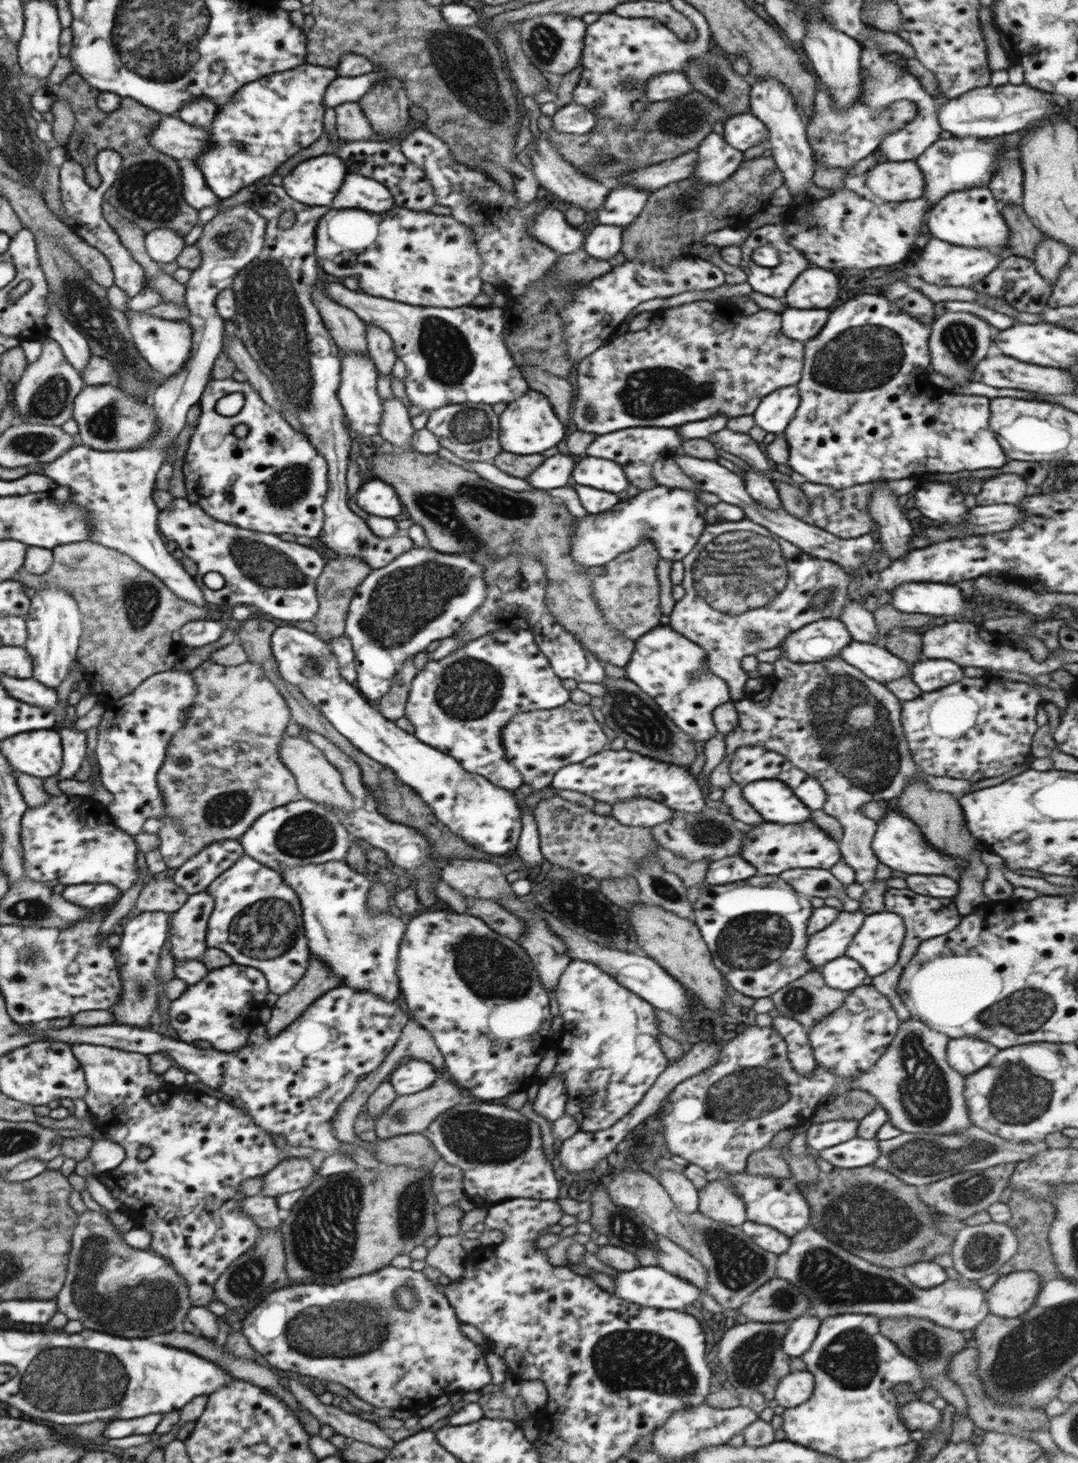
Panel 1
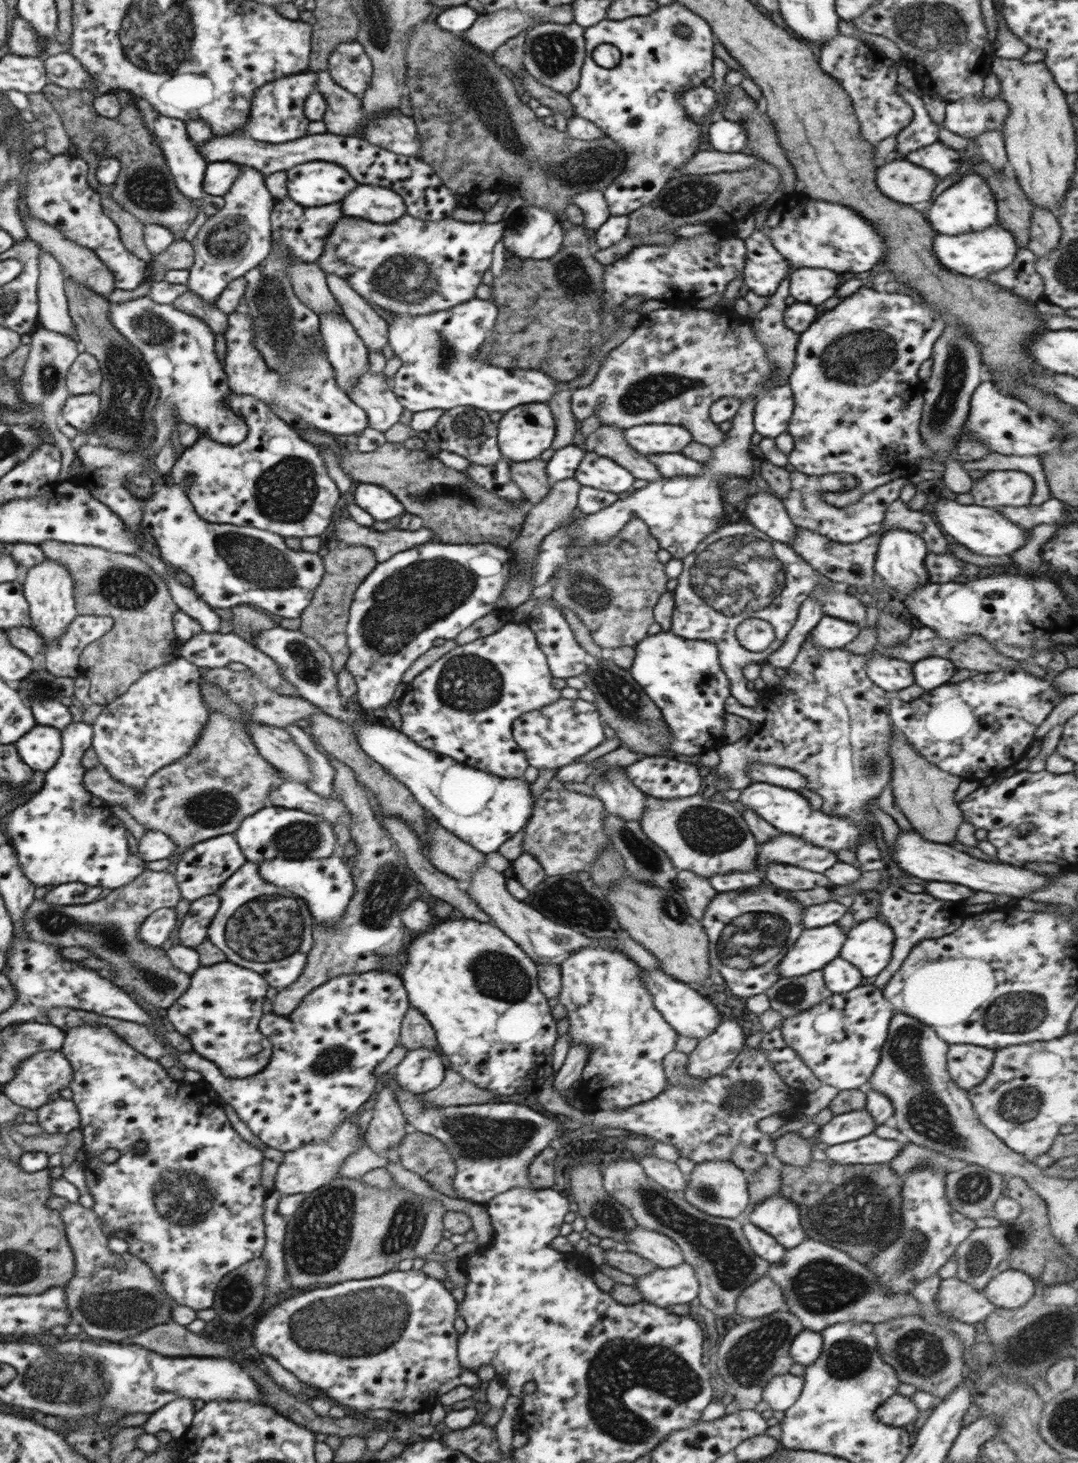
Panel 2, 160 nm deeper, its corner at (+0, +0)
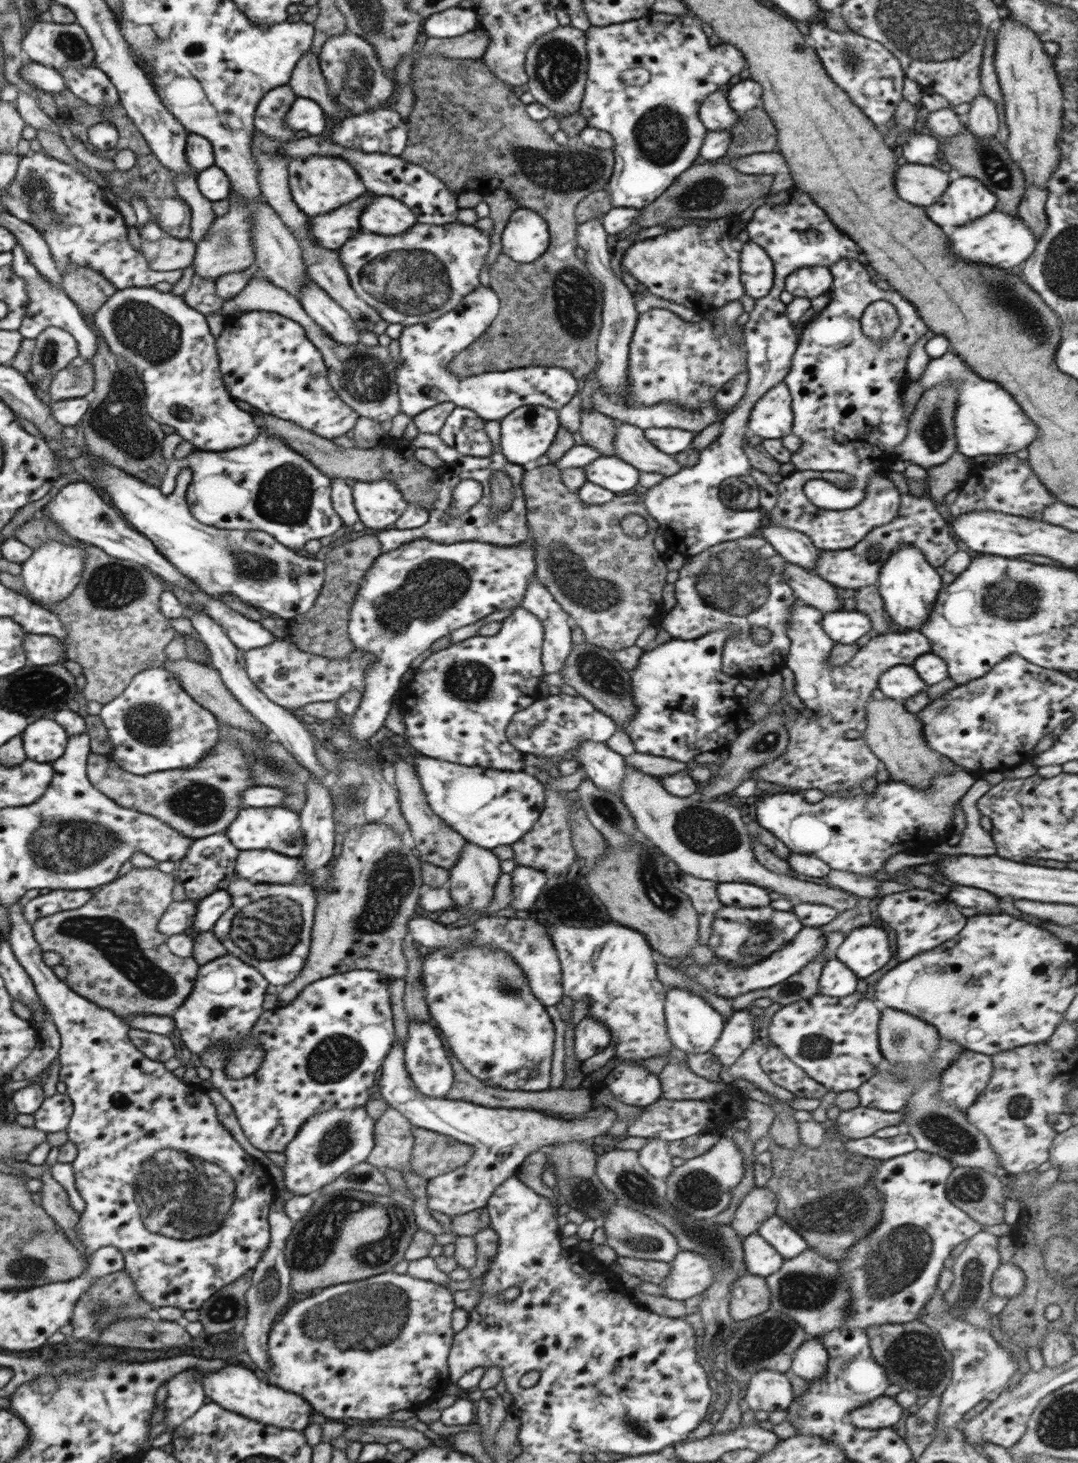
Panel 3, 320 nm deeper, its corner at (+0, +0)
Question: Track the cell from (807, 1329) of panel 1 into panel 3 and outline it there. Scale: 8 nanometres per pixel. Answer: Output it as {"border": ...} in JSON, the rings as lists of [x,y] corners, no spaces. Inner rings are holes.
{"border":[[[808,1337],[794,1352],[790,1369],[796,1376],[811,1384],[825,1375],[828,1357],[822,1341]]]}

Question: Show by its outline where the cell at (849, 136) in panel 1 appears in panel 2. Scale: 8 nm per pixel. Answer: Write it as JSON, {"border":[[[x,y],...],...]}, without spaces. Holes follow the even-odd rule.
{"border":[[[839,34],[836,40],[821,46],[819,64],[848,94],[861,124],[861,137],[872,146],[876,146],[884,138],[897,136],[903,128],[911,124],[913,108],[900,94],[896,94],[897,69],[902,62],[890,60],[874,45],[867,45],[856,38]]]}

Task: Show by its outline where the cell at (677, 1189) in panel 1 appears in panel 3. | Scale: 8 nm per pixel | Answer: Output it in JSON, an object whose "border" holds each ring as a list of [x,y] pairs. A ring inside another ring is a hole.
{"border":[[[649,1138],[639,1150],[640,1164],[657,1179],[665,1178],[673,1171],[672,1156],[668,1152],[669,1141],[663,1138]]]}

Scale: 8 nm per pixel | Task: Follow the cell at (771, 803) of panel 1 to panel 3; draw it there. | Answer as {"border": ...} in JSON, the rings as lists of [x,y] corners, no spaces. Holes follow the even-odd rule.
{"border":[[[960,770],[956,774],[936,776],[934,782],[925,791],[904,784],[888,782],[877,784],[873,793],[862,789],[852,792],[830,793],[816,803],[806,801],[802,792],[780,793],[776,789],[761,785],[756,795],[750,800],[756,803],[756,818],[762,828],[777,836],[796,854],[814,855],[823,860],[831,869],[845,870],[864,877],[874,876],[882,871],[893,854],[927,855],[936,844],[945,842],[953,834],[954,805],[961,800],[967,790],[974,784],[976,775]]]}

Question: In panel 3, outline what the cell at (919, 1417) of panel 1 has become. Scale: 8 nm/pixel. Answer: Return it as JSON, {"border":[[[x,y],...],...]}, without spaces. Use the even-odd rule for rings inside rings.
{"border":[[[879,1396],[867,1405],[855,1408],[847,1414],[847,1421],[856,1428],[874,1430],[888,1429],[900,1422],[904,1408],[895,1401],[894,1397]]]}

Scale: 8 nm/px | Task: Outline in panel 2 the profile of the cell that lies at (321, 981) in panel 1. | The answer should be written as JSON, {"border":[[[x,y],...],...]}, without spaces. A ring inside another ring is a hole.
{"border":[[[329,753],[330,764],[335,770],[332,782],[335,795],[340,794],[353,821],[349,831],[356,843],[357,854],[350,861],[355,882],[355,893],[344,911],[343,917],[333,926],[313,924],[313,945],[302,974],[287,989],[278,991],[273,997],[273,1013],[288,1016],[303,1002],[312,990],[322,986],[332,978],[364,971],[385,968],[384,958],[390,958],[391,968],[399,974],[404,967],[405,948],[409,942],[409,931],[403,925],[401,916],[408,905],[418,897],[418,879],[407,865],[402,853],[396,849],[395,840],[383,829],[368,803],[366,792],[358,786],[355,772]]]}

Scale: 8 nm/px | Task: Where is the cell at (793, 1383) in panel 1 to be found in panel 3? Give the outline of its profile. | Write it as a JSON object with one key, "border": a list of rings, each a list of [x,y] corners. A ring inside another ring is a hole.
{"border":[[[762,1369],[751,1374],[742,1398],[754,1411],[787,1411],[793,1402],[793,1388],[785,1373]]]}

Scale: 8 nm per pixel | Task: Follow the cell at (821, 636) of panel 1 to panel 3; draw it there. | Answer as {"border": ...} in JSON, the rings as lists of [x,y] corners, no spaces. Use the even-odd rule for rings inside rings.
{"border":[[[849,606],[848,609],[824,614],[822,630],[836,644],[852,645],[865,636],[871,628],[871,618]]]}

